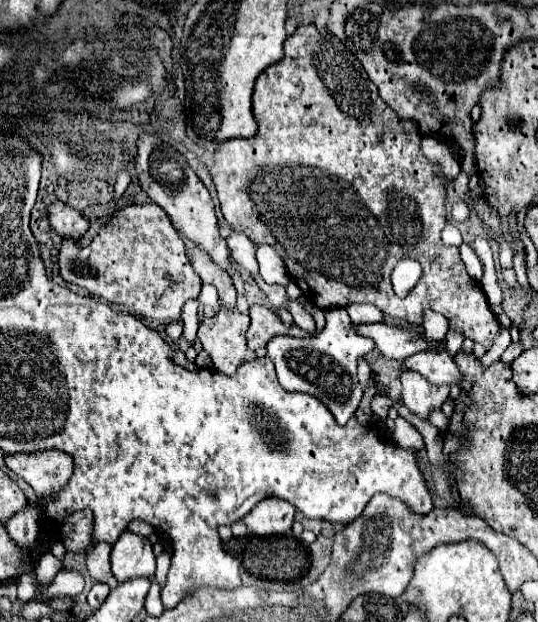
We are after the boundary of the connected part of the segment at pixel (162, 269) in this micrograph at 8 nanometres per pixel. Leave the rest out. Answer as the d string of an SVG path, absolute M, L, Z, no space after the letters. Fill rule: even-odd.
M157 204L121 208L117 216L101 226L89 246L79 246L79 240L63 238L57 264L67 284L85 288L111 304L133 310L139 318L157 320L159 324L179 320L183 304L201 292L201 278L189 264L185 242Z

